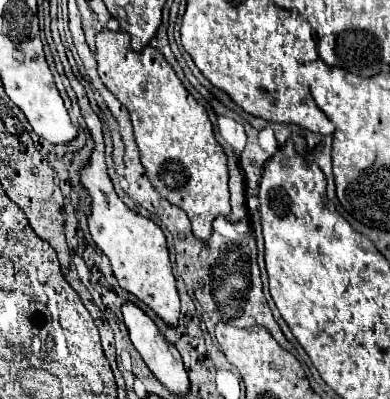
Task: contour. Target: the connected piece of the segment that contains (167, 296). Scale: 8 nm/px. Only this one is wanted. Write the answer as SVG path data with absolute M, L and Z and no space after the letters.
M65 50L59 52L59 58L61 58L63 66L65 66L65 74L67 74L69 82L71 82L71 88L75 90L75 94L79 98L79 108L81 108L83 120L85 120L85 124L87 124L91 136L93 136L93 142L95 142L95 148L93 148L93 154L91 154L87 166L83 166L79 170L81 186L85 188L85 192L91 198L91 210L87 214L89 232L91 232L95 244L111 260L111 266L113 266L113 272L115 272L119 284L125 290L129 290L131 294L135 294L149 308L153 308L157 312L157 316L163 318L169 326L177 326L179 294L177 294L177 288L175 288L175 276L173 276L173 268L171 268L171 260L169 260L167 238L165 238L163 230L153 220L131 212L123 204L123 200L117 196L117 192L113 190L113 184L111 184L111 178L109 178L107 166L105 166L105 156L103 156L101 122L99 122L97 114L91 110L91 106L89 106L89 100L85 96L85 88L75 78L75 74L69 70Z

